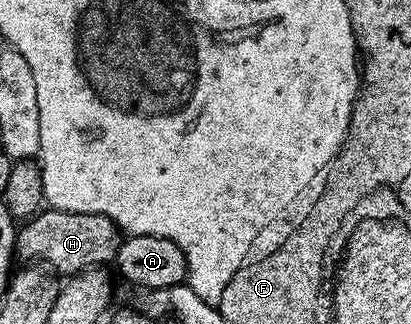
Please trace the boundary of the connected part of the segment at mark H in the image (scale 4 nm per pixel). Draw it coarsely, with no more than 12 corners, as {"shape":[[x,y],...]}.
{"shape":[[49,207],[17,231],[16,256],[71,278],[111,265],[120,227]]}

